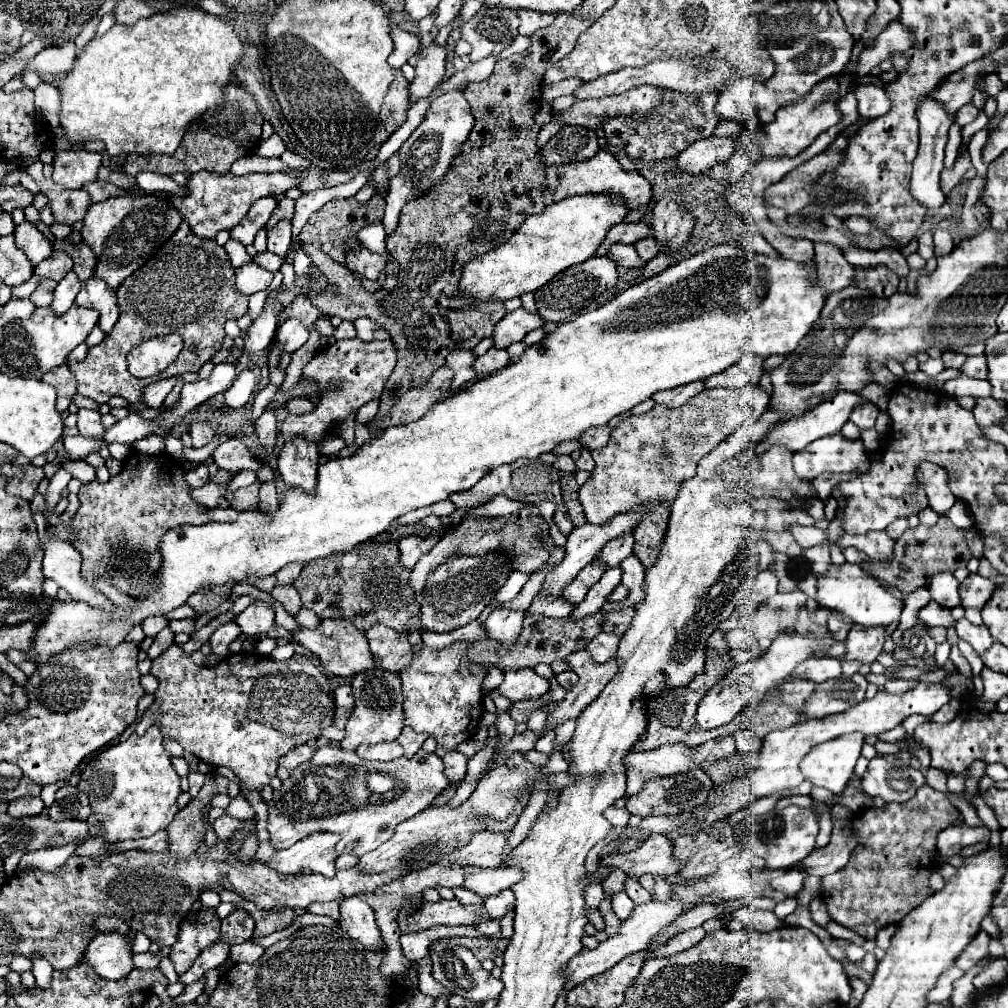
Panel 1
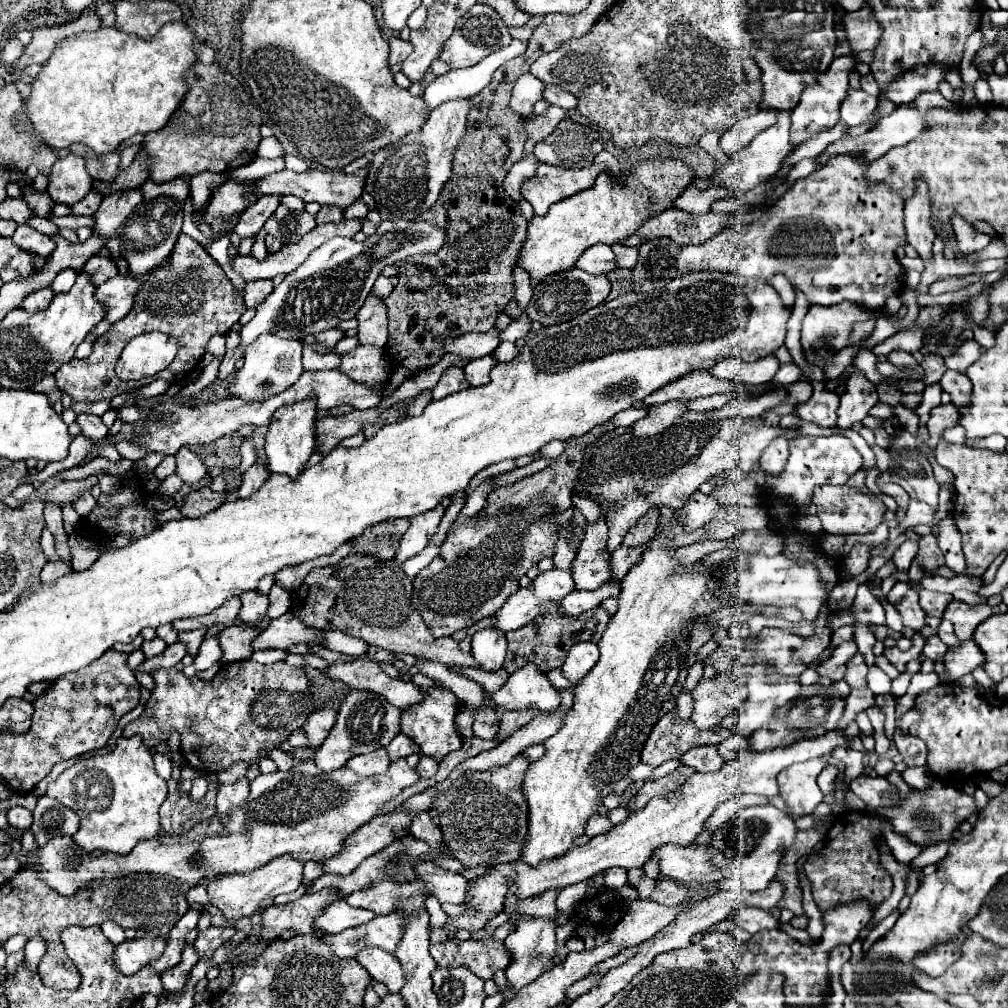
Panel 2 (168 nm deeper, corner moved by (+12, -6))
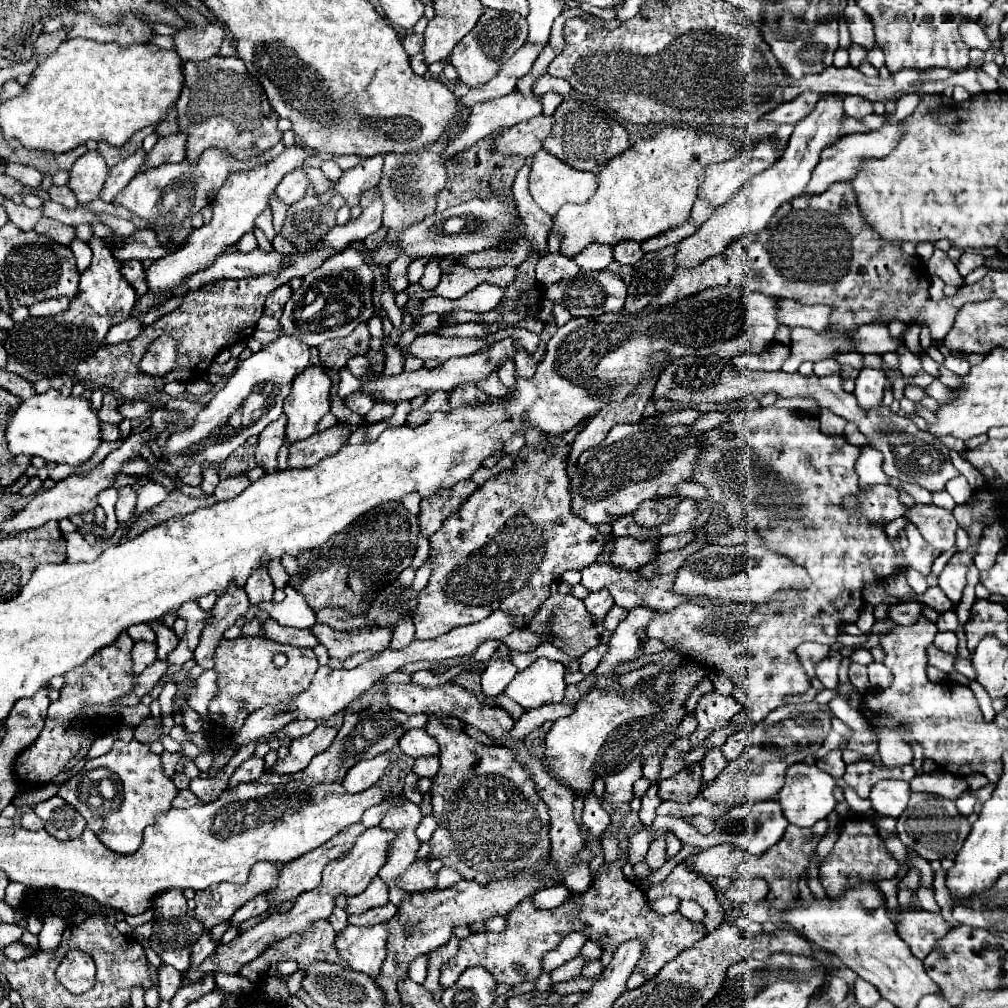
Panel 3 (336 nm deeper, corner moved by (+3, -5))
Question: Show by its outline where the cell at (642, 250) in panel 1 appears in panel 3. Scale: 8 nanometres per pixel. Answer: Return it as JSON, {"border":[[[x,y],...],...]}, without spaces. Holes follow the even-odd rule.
{"border":[[[627,240],[627,242],[619,242],[615,248],[615,260],[621,262],[621,264],[635,264],[637,260],[643,258],[643,250],[639,246],[639,242],[633,242],[633,240]]]}

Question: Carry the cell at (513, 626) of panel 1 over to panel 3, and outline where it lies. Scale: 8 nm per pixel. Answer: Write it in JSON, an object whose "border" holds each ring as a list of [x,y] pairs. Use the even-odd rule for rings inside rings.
{"border":[[[493,654],[493,658],[487,662],[487,668],[481,674],[483,694],[485,696],[501,694],[515,674],[517,674],[517,668],[513,664],[503,660],[499,654]]]}

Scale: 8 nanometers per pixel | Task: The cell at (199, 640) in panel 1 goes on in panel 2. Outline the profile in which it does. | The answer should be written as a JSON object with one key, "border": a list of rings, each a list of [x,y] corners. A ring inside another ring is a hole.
{"border":[[[174,643],[174,645],[168,645],[164,653],[156,655],[156,657],[150,657],[146,659],[142,665],[140,665],[140,671],[144,673],[152,673],[156,669],[164,669],[164,667],[174,667],[176,663],[182,661],[182,657],[186,655],[184,651],[184,643]]]}

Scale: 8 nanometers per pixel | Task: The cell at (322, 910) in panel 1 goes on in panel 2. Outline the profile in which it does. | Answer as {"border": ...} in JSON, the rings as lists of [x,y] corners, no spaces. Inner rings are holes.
{"border":[[[338,899],[338,901],[334,901],[332,905],[328,905],[324,909],[324,913],[316,919],[314,927],[320,927],[328,933],[340,933],[348,927],[358,927],[360,923],[368,923],[374,917],[376,917],[374,911],[354,909],[344,899]]]}

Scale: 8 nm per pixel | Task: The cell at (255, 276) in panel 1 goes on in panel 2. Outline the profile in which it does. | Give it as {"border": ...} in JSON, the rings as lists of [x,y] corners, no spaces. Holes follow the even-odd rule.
{"border":[[[260,279],[260,281],[252,281],[252,283],[246,283],[244,287],[244,301],[246,301],[246,307],[258,307],[266,297],[268,293],[274,291],[274,285],[272,281],[268,279]]]}

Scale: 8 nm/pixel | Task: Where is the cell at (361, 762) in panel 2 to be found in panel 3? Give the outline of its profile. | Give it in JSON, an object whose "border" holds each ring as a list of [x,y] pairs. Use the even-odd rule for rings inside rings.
{"border":[[[379,754],[371,760],[361,760],[347,772],[347,776],[343,778],[343,786],[351,794],[367,790],[369,786],[373,786],[375,782],[381,780],[381,776],[387,772],[389,766],[391,766],[389,754]]]}

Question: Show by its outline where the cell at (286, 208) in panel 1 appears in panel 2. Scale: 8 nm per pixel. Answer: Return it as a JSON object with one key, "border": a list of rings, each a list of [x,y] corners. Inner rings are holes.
{"border":[[[292,211],[282,219],[272,215],[264,225],[264,229],[272,237],[280,239],[280,243],[284,243],[284,245],[298,243],[314,227],[316,227],[316,219],[314,219],[314,215],[310,215],[306,211]]]}

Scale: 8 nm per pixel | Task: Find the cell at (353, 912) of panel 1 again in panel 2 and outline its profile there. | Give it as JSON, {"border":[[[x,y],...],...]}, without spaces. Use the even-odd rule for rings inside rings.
{"border":[[[366,947],[358,953],[358,963],[380,983],[388,987],[390,993],[398,993],[402,989],[404,971],[398,963],[398,959],[378,947]]]}

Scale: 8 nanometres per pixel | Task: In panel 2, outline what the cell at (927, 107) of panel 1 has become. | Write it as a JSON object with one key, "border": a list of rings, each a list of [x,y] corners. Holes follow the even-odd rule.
{"border":[[[920,181],[916,187],[916,195],[904,205],[904,225],[908,243],[918,251],[918,255],[926,261],[932,259],[932,241],[936,237],[930,225],[930,197],[928,187]]]}

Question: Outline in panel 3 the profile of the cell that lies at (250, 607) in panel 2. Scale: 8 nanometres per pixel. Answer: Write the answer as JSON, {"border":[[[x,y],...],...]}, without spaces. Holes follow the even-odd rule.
{"border":[[[267,568],[265,570],[259,570],[257,574],[251,574],[249,576],[249,582],[245,584],[245,592],[249,596],[249,602],[253,606],[261,604],[261,602],[269,602],[273,600],[273,592],[275,592],[275,586],[267,574]]]}

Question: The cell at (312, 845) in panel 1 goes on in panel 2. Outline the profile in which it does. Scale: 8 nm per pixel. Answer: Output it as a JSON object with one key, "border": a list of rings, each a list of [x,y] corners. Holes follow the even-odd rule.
{"border":[[[282,855],[272,859],[272,863],[266,863],[260,869],[254,869],[246,875],[222,875],[208,883],[206,891],[210,897],[210,903],[222,911],[226,919],[240,919],[240,917],[252,917],[256,911],[260,911],[260,905],[264,899],[274,899],[282,893],[292,893],[300,887],[302,881],[302,863],[292,859],[290,855]]]}

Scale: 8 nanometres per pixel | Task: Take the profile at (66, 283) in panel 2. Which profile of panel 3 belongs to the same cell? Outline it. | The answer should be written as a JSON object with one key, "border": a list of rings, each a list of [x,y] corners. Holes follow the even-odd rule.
{"border":[[[75,238],[75,240],[69,244],[69,248],[71,248],[73,254],[75,254],[77,270],[79,270],[79,272],[85,272],[85,270],[89,268],[89,264],[91,264],[91,250],[89,250],[89,246],[87,246],[85,242],[81,242],[81,240]]]}

